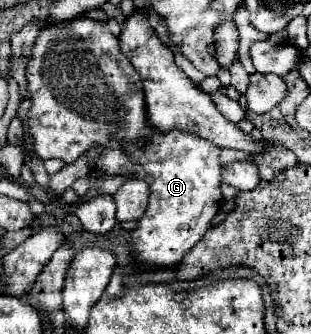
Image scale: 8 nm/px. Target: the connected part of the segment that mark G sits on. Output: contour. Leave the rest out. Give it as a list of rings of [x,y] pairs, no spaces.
[[[79,17],[41,29],[33,47],[33,55],[27,63],[25,77],[31,109],[27,111],[27,123],[23,123],[23,127],[27,127],[27,135],[33,139],[35,153],[41,159],[61,159],[63,163],[73,163],[81,155],[87,155],[93,145],[99,145],[103,147],[103,151],[95,161],[89,163],[91,169],[99,169],[107,175],[129,175],[135,179],[143,179],[151,189],[151,197],[149,207],[131,235],[129,251],[133,271],[177,267],[185,253],[211,227],[211,221],[223,201],[219,189],[221,147],[197,137],[197,133],[189,129],[171,129],[169,133],[161,133],[153,129],[153,125],[149,125],[141,77],[133,69],[131,61],[121,53],[117,37],[101,21]]]

